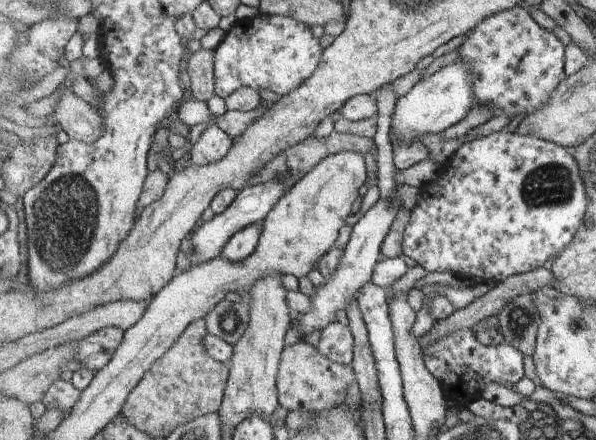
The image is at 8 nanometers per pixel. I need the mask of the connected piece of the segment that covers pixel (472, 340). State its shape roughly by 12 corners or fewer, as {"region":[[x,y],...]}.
{"region":[[461,328],[424,349],[460,406],[490,383],[518,383],[524,355]]}

